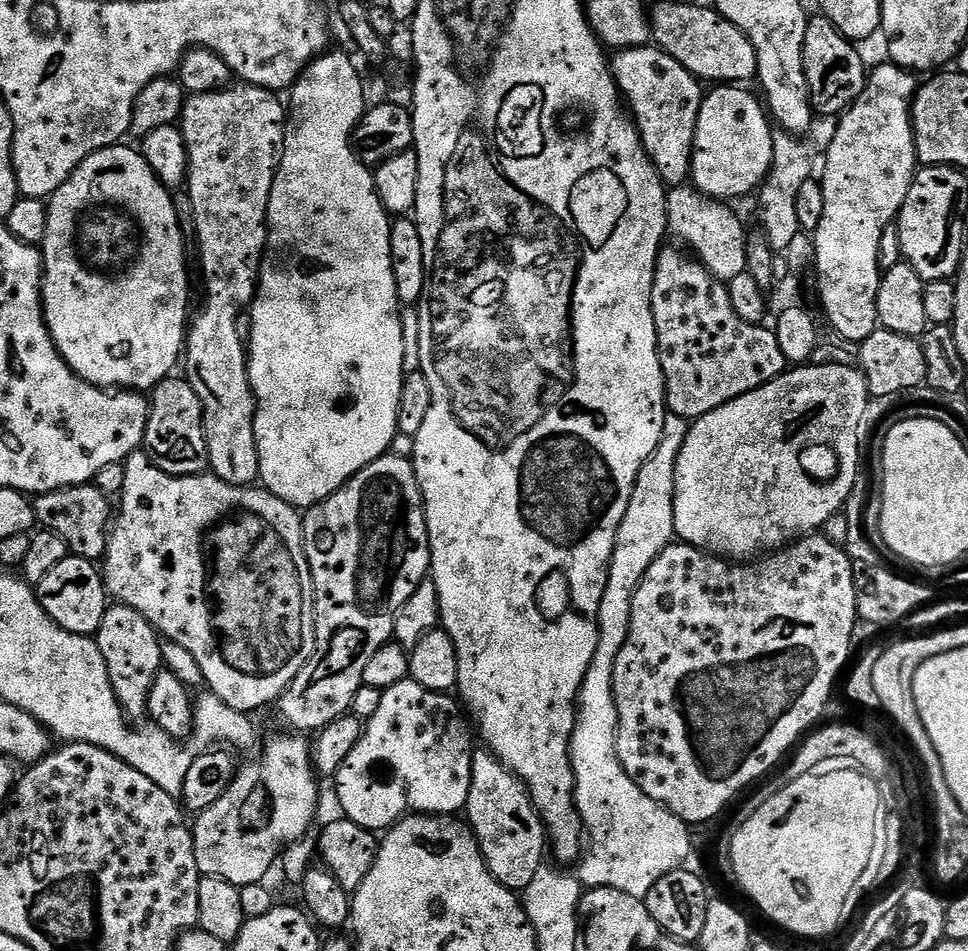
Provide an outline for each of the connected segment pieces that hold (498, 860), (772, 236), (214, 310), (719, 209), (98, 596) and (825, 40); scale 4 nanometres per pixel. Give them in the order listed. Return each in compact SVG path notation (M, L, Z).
M483 751L472 753L472 781L466 805L466 820L476 835L480 853L484 856L490 874L494 874L502 886L520 894L526 886L530 886L534 874L538 874L545 863L544 821L532 804L528 787L491 751Z
M777 131L772 137L774 142L774 158L768 179L761 185L760 196L760 222L762 234L767 238L773 251L786 252L801 235L798 214L795 209L795 198L798 198L800 187L803 183L813 179L812 148L803 144L803 139L797 138L790 132Z
M236 82L227 90L221 92L202 93L193 95L185 103L184 111L178 121L178 127L184 133L184 145L188 151L188 178L186 191L194 202L194 216L197 218L196 240L200 244L200 268L204 271L204 305L200 313L195 313L190 327L186 333L186 364L188 372L186 378L194 386L198 398L204 407L204 437L208 443L208 462L211 475L217 476L222 482L252 486L260 480L260 463L258 462L258 446L254 438L254 418L256 417L256 395L252 393L252 383L248 377L248 353L246 340L242 335L242 328L236 323L240 320L240 311L251 309L252 301L256 298L256 283L260 280L260 263L264 261L264 247L268 241L268 203L270 190L274 186L276 167L280 165L280 156L284 152L284 133L286 131L286 104L280 101L277 93L269 88L259 88L253 84Z
M672 186L667 189L666 218L668 232L681 240L679 243L717 282L727 282L738 278L738 274L748 271L746 246L749 233L744 233L744 224L731 203L716 200L694 186Z
M69 554L42 582L35 585L36 597L40 600L42 610L50 614L62 630L70 630L70 634L95 637L102 626L104 612L110 607L110 597L104 587L101 569L95 563L81 556Z
M822 14L813 15L809 19L804 43L804 65L806 82L810 86L812 111L817 117L839 117L862 94L870 72L867 67L864 69L864 60L856 48L859 47L843 36Z

